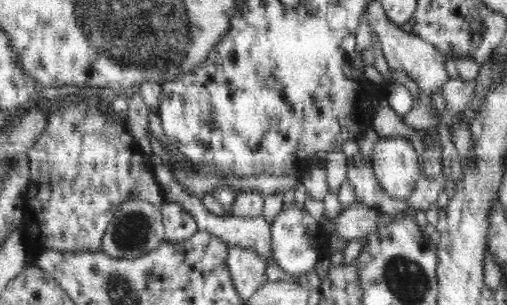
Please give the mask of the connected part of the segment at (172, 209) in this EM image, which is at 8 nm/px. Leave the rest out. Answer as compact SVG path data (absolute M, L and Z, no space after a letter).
M164 200L160 208L168 242L188 239L198 230L196 220L179 203Z

